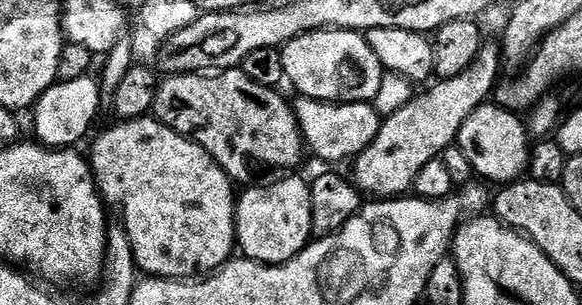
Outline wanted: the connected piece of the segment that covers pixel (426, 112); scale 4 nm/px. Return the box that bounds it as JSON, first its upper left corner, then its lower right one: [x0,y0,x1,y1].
[353,41,504,200]

